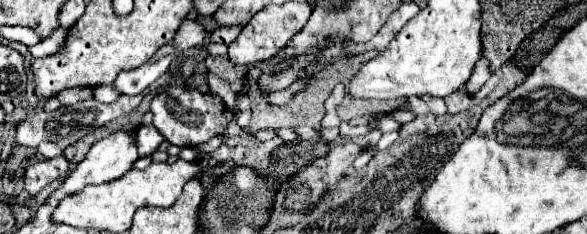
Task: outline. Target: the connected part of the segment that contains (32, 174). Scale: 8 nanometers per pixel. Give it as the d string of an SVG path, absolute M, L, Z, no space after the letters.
M64 156L52 158L52 160L44 160L38 164L32 164L30 168L26 168L24 174L24 188L30 194L30 198L34 198L44 186L48 186L54 180L66 178L68 176L68 160Z

